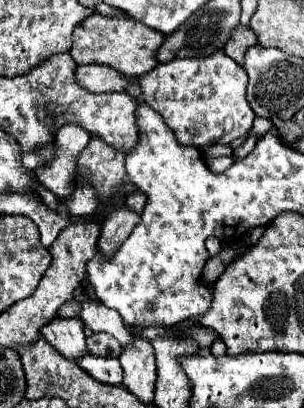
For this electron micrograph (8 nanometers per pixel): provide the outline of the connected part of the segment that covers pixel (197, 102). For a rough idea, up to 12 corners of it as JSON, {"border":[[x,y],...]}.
{"border":[[223,50],[139,76],[185,146],[251,132],[247,74]]}

